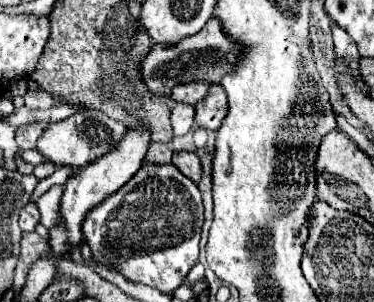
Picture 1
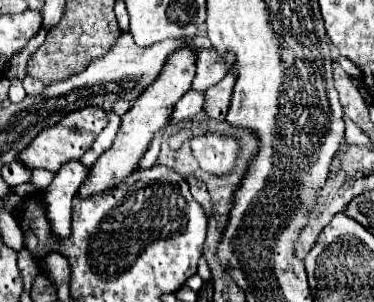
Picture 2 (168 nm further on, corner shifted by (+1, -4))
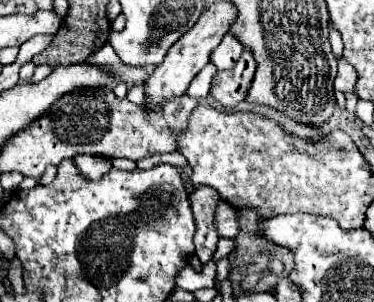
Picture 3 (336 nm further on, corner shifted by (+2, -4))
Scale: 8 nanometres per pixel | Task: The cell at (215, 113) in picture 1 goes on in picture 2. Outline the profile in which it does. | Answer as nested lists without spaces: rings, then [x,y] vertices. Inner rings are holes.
[[[226,74],[222,82],[212,86],[210,90],[204,92],[204,112],[214,118],[214,120],[224,120],[228,106],[230,106],[230,94],[234,86],[234,74]]]

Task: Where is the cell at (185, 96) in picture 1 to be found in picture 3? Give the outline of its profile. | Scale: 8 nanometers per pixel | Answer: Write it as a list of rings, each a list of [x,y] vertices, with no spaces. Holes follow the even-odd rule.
[[[227,32],[225,38],[221,40],[221,44],[213,50],[211,62],[217,66],[217,70],[227,70],[227,68],[237,64],[241,52],[243,52],[241,42],[231,32]]]

